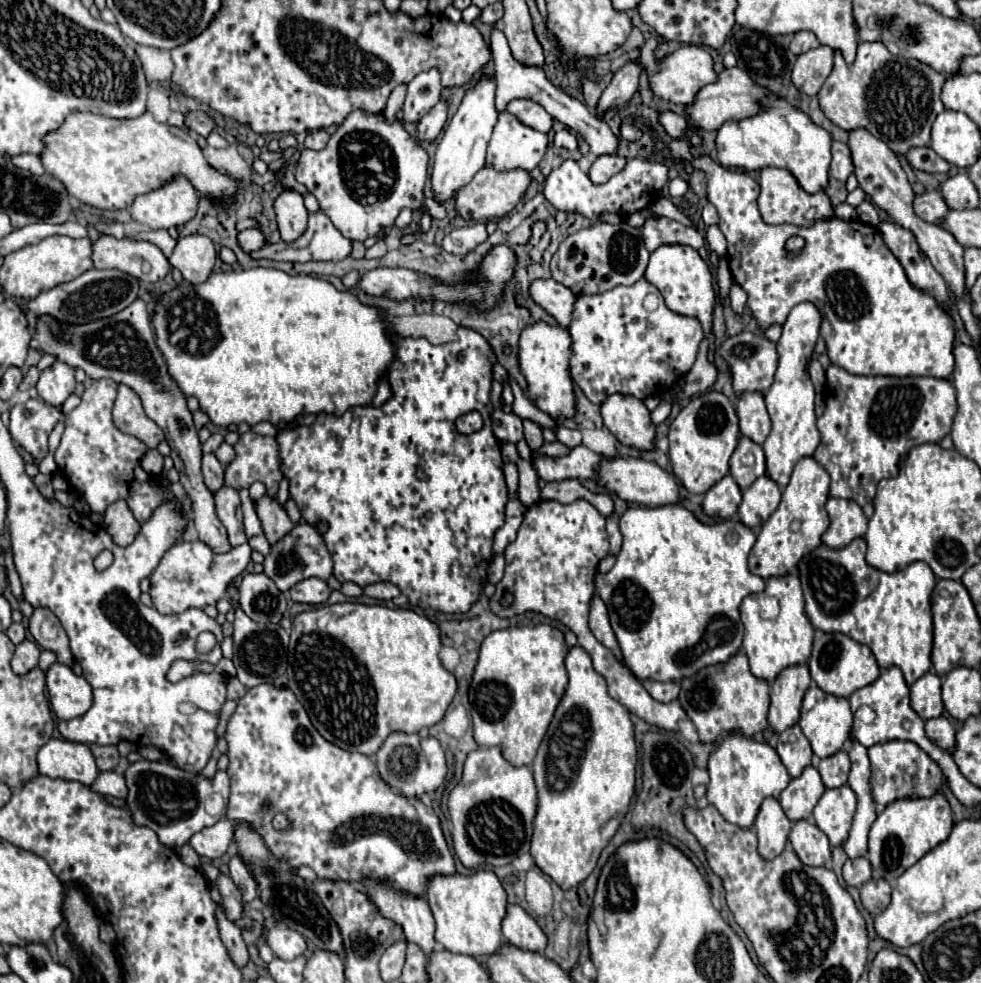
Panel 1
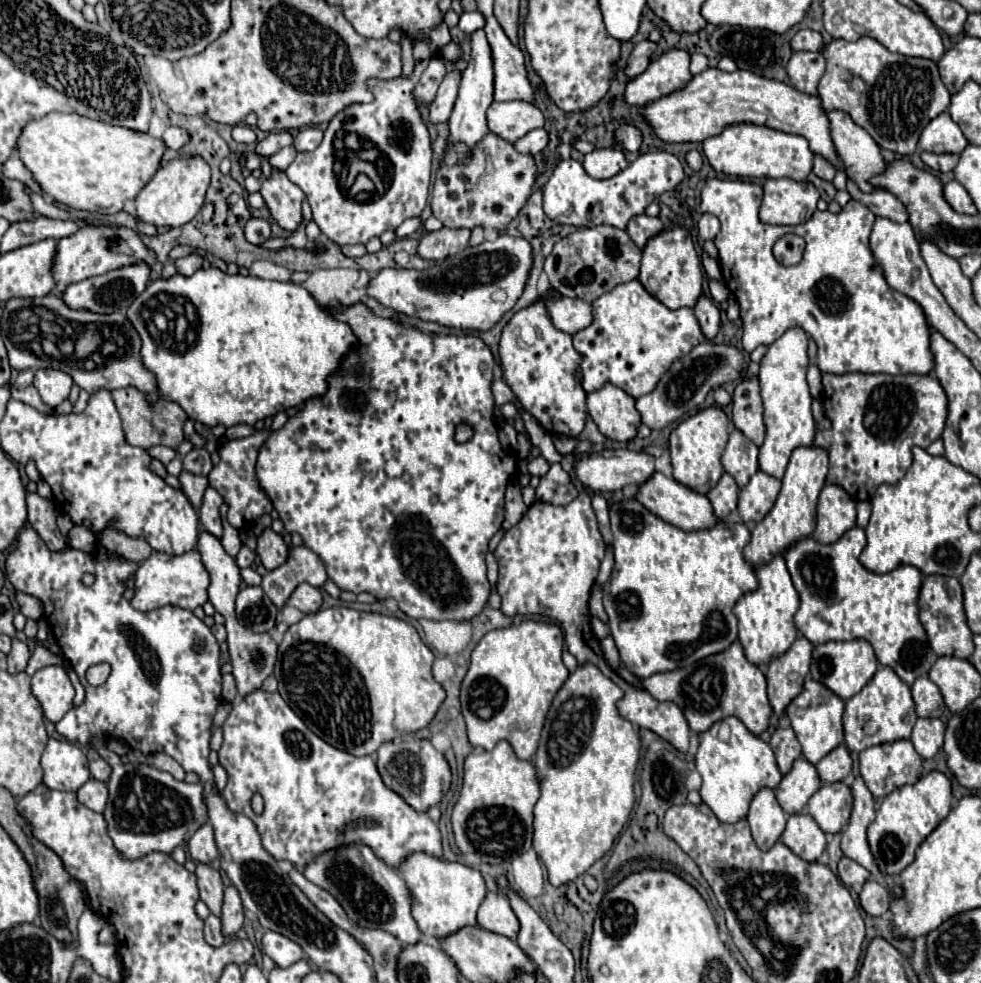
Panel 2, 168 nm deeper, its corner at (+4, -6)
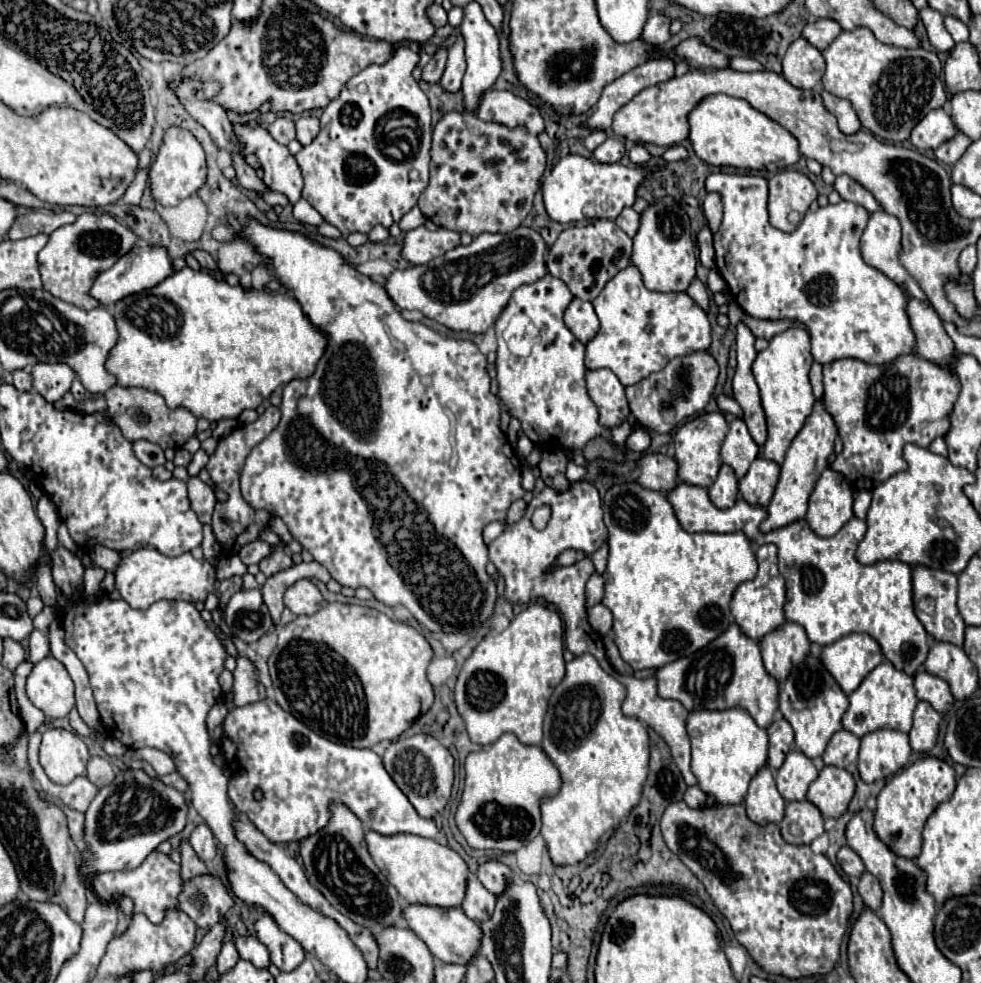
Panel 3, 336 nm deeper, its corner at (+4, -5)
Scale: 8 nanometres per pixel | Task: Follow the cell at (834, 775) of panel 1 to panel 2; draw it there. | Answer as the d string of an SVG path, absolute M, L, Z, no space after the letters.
M838 745L816 765L816 771L824 783L844 781L850 775L850 769L852 769L852 757L844 745Z

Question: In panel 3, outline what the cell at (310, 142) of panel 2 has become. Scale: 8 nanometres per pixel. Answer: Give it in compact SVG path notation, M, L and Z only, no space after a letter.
M302 116L296 120L296 140L308 146L320 132L320 120L316 116Z

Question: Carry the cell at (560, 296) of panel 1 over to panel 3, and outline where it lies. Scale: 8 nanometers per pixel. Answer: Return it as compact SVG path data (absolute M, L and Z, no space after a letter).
M574 298L570 302L570 306L566 308L566 312L564 312L564 324L568 326L568 330L582 344L586 344L596 334L596 330L600 328L598 316L596 316L592 304L590 302L584 302L580 298Z

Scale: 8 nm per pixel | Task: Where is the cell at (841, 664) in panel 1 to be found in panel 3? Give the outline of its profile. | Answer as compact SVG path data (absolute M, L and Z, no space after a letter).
M848 634L824 646L820 660L844 694L850 694L860 686L866 674L884 660L884 654L872 636Z

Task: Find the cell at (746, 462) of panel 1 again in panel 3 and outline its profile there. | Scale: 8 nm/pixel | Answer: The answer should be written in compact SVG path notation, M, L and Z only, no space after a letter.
M736 418L730 424L730 430L722 442L722 450L720 456L724 460L724 464L732 466L736 472L736 478L744 478L750 464L758 458L758 446L752 440L752 436L748 434L748 428L744 424L744 420Z

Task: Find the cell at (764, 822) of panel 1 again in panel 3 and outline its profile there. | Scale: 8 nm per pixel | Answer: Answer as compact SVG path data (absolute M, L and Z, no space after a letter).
M762 768L752 778L744 804L746 804L748 818L752 822L756 822L758 826L782 822L786 802L784 802L784 798L780 798L780 794L776 790L776 782L768 768Z

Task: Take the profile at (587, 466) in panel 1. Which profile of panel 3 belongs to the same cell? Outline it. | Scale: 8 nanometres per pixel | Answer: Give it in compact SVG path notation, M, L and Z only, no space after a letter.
M644 454L636 462L636 466L640 470L638 484L648 490L668 494L678 484L678 474L676 474L678 466L674 458L668 458L664 454Z

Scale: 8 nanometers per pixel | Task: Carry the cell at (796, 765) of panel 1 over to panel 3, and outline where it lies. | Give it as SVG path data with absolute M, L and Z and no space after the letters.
M786 720L772 722L768 728L770 748L768 748L768 766L780 768L784 764L786 754L794 748L794 730Z

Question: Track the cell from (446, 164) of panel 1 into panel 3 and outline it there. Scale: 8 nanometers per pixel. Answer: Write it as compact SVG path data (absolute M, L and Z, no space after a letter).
M470 2L464 8L466 16L464 22L460 24L460 34L466 42L466 74L464 74L464 82L462 82L462 94L464 94L464 108L466 112L476 112L482 96L486 90L490 90L494 86L494 82L498 80L500 72L502 72L502 60L500 60L500 42L496 32L492 30L492 26L488 24L488 20L484 18L480 6L476 2Z

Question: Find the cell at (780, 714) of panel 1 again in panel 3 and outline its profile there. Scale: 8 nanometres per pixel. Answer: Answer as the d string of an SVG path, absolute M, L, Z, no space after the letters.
M784 624L760 640L764 666L778 684L784 684L790 670L810 654L810 640L800 624Z

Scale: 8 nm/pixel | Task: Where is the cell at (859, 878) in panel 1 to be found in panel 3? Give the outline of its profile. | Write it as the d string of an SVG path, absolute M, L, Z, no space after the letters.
M848 846L840 848L836 860L838 860L840 868L842 868L848 876L862 876L862 874L864 874L864 864L862 864L860 856L858 856L854 850L850 850Z

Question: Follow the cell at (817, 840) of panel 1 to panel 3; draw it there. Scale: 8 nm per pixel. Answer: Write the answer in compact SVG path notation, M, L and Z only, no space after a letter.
M788 802L784 820L780 822L782 838L790 844L812 844L818 836L824 834L824 818L812 802Z

